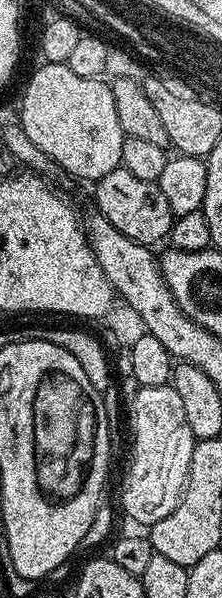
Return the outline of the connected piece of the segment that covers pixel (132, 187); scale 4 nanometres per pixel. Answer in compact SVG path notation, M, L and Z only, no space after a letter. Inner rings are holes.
M117 167L107 177L96 180L93 191L93 199L97 202L96 210L123 237L131 237L131 241L154 245L168 236L173 227L174 216L171 213L171 205L167 205L167 197L163 197L163 189L151 181L142 181L139 177L134 177L132 173L127 173L125 167Z

